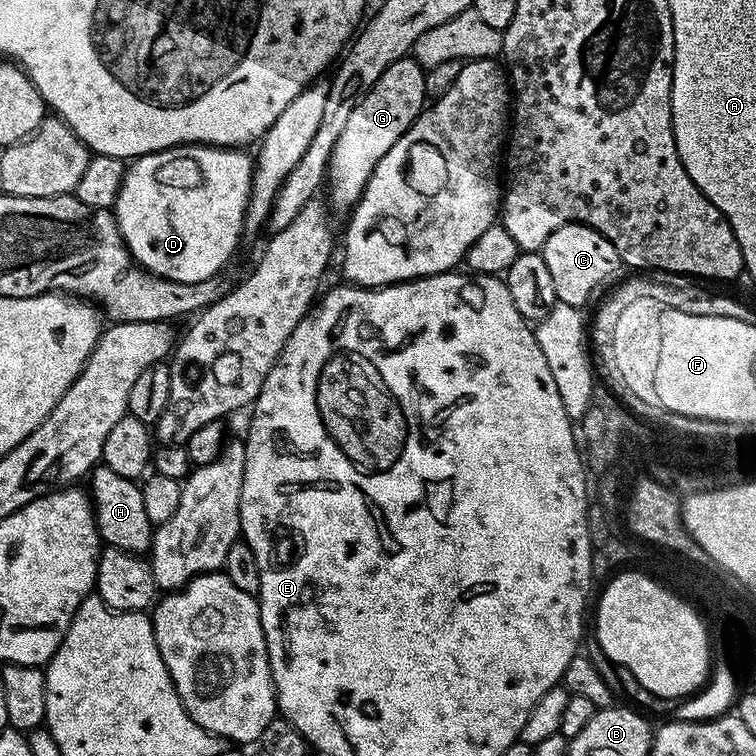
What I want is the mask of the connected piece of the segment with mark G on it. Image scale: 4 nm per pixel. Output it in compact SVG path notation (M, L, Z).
M414 58L394 62L384 71L382 78L374 82L362 102L354 106L354 114L346 118L346 127L342 129L338 142L334 142L326 177L326 200L335 211L337 208L343 214L351 213L366 190L366 182L372 177L374 166L378 166L386 150L406 134L408 127L424 111L424 76L425 69Z

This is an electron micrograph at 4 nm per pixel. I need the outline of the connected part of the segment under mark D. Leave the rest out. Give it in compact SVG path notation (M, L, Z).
M179 144L177 148L167 148L161 152L151 152L145 156L137 156L127 165L122 190L116 199L114 215L116 225L120 228L120 233L124 239L124 245L128 247L128 253L133 261L139 264L145 272L153 276L161 276L163 280L173 280L179 284L203 285L206 278L216 275L225 267L224 264L236 252L236 247L240 244L240 236L245 235L244 215L246 206L250 198L250 186L252 185L252 165L254 163L251 155L247 156L247 151L239 148L211 148L209 144Z

